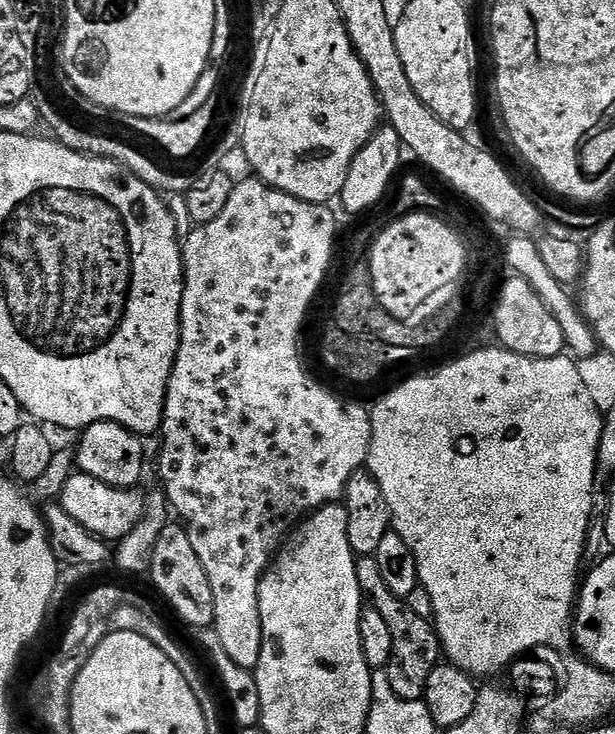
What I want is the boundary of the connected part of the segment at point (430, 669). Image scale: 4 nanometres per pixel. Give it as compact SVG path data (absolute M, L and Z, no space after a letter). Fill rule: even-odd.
M375 556L359 557L356 562L356 573L358 574L358 590L363 603L367 607L378 610L378 614L382 614L382 619L386 621L386 627L390 629L390 639L394 642L394 650L390 650L390 662L386 671L394 694L398 694L398 698L407 700L423 700L426 682L430 682L430 674L434 674L437 664L442 660L440 636L435 630L433 621L418 618L418 614L410 610L407 599L394 594L394 590L386 586L382 573L378 571Z

